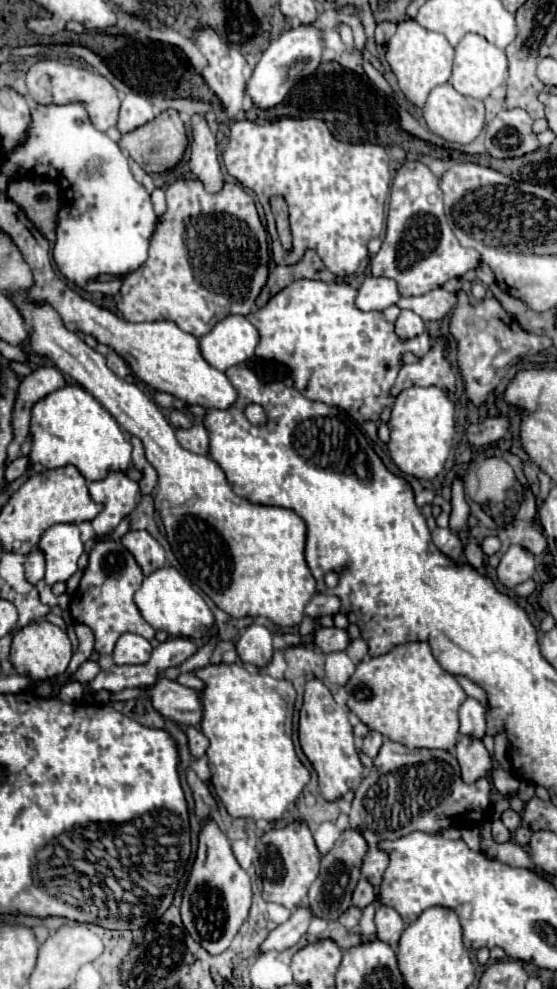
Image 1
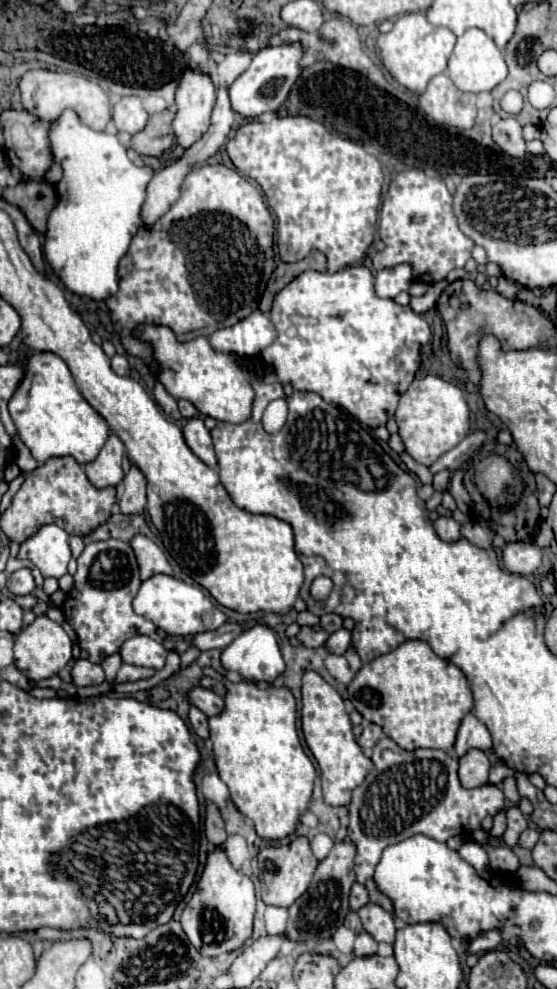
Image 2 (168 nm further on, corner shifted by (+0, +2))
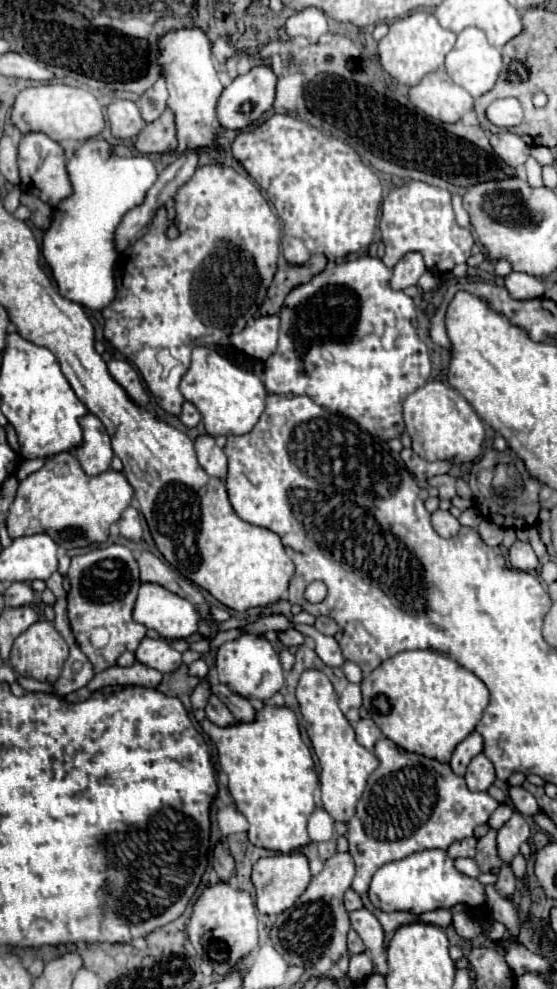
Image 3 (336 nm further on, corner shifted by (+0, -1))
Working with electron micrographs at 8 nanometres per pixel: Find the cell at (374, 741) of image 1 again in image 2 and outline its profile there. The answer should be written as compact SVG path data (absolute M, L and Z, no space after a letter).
M366 723L362 735L358 737L358 743L360 743L360 747L366 749L366 747L374 747L376 741L382 739L382 737L384 737L382 727L378 727L378 725L374 725L374 723Z

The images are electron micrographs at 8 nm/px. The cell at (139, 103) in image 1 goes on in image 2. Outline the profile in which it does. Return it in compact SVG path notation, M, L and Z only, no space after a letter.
M126 95L114 105L114 123L118 131L138 133L146 127L148 113L136 95Z

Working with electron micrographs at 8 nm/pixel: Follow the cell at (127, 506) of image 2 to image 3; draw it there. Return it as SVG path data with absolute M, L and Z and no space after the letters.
M136 506L126 508L118 520L118 526L120 526L120 534L124 538L138 542L142 538L141 515L138 508Z

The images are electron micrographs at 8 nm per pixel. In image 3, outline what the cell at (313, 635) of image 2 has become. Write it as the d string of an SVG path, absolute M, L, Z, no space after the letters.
M286 630L286 632L280 632L278 638L284 642L284 646L302 646L306 642L306 636L300 634L298 630Z

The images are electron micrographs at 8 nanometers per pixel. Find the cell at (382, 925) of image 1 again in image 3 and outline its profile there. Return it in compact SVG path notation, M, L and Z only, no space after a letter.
M360 908L350 912L350 922L352 928L358 932L358 936L364 940L364 946L372 956L384 952L384 928L370 910Z

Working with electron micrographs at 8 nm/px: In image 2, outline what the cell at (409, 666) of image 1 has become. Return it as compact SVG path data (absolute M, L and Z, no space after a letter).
M406 641L364 665L348 685L348 697L366 721L380 725L406 751L418 747L450 751L462 717L474 707L466 675L438 657L426 641Z

